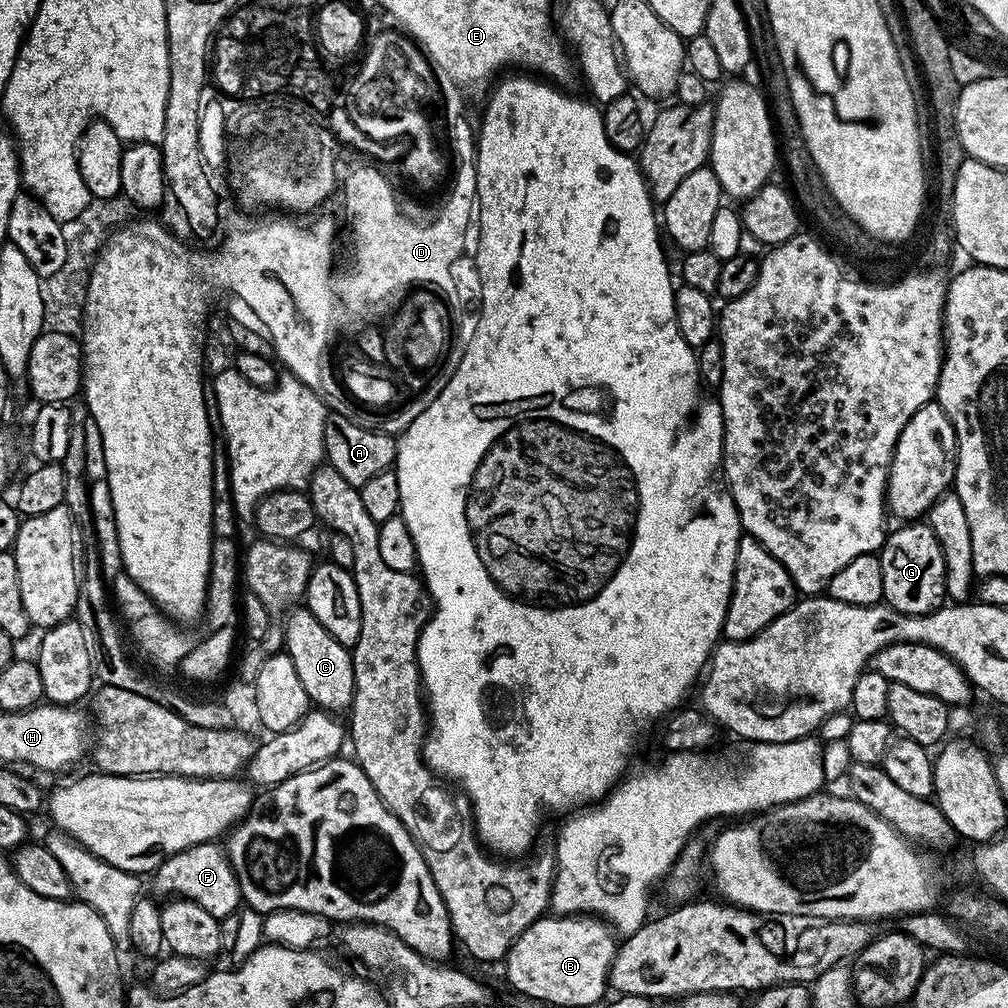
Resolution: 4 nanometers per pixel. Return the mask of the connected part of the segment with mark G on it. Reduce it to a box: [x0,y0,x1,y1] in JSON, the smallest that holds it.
[878,522,946,616]

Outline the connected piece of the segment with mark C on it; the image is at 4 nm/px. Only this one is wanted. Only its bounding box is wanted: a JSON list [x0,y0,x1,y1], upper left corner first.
[284,606,354,714]

